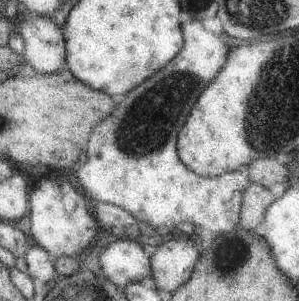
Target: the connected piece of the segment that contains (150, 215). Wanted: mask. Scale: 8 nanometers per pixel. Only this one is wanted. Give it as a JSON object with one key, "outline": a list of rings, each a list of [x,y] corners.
{"outline":[[[199,19],[182,22],[180,31],[184,43],[169,64],[149,76],[149,80],[143,80],[143,84],[129,90],[113,112],[93,125],[84,148],[87,161],[74,167],[73,182],[89,201],[117,205],[133,215],[136,221],[150,224],[153,228],[166,226],[172,229],[179,222],[187,221],[216,236],[237,228],[241,195],[250,183],[248,176],[240,169],[214,177],[200,177],[178,159],[176,136],[201,89],[217,74],[222,64],[225,64],[230,49],[219,35],[206,30]]]}

